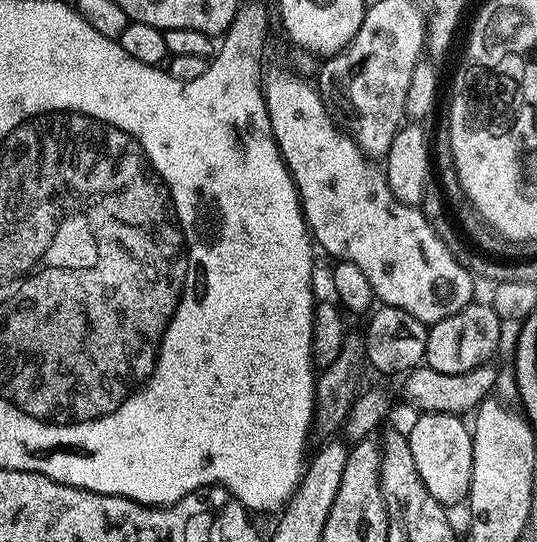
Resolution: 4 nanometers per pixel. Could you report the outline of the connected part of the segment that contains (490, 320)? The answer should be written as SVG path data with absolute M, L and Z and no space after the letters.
M473 302L458 310L458 314L442 318L428 329L424 355L427 367L442 374L462 374L466 370L474 370L479 364L489 363L500 344L500 326L502 320L488 302Z

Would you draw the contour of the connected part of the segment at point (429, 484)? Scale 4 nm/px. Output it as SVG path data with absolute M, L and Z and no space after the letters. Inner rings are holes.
M424 412L412 424L412 429L407 429L408 445L410 454L414 454L414 462L418 465L418 474L422 482L426 482L426 490L434 494L439 504L451 506L467 497L470 490L470 478L474 470L474 450L472 449L472 433L469 425L464 424L459 415L450 412Z

